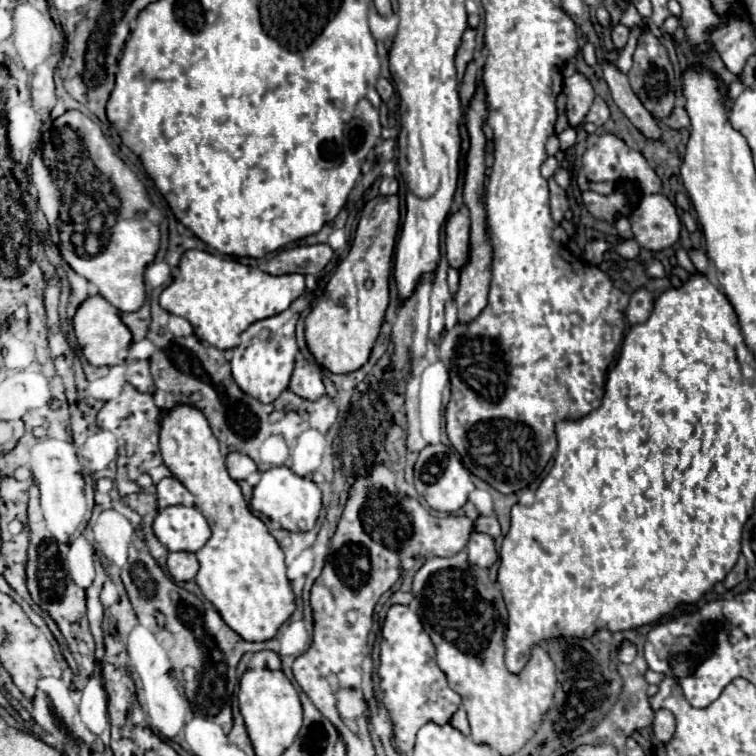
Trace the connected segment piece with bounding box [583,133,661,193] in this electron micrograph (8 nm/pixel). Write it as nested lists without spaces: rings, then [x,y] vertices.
[[[603,133],[597,137],[595,145],[591,145],[585,153],[583,153],[583,173],[587,175],[589,181],[623,181],[623,177],[631,177],[633,181],[639,181],[639,187],[643,189],[643,193],[657,193],[661,189],[661,181],[655,175],[655,171],[649,167],[649,163],[645,161],[645,157],[627,147],[619,137],[611,135],[611,133]]]

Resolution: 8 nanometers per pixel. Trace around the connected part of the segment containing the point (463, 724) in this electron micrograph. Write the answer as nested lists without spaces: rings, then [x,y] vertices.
[[[457,709],[457,713],[451,717],[451,725],[455,725],[461,733],[469,733],[469,721],[467,721],[467,713],[465,709]]]

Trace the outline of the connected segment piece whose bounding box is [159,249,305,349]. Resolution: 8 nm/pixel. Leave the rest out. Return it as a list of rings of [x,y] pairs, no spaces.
[[[191,249],[183,253],[179,271],[173,283],[163,289],[159,301],[165,311],[189,319],[201,341],[217,349],[233,349],[239,345],[239,335],[253,321],[285,311],[303,293],[305,277],[299,273],[275,277],[257,267],[241,265],[236,259]]]

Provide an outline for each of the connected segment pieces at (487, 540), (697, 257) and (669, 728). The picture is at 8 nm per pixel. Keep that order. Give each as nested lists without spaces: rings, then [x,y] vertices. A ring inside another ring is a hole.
[[[473,533],[471,541],[467,543],[467,553],[469,553],[469,561],[477,567],[491,567],[497,561],[497,551],[495,551],[495,543],[489,535],[485,533]]]
[[[689,249],[689,257],[691,257],[691,261],[693,261],[693,265],[695,265],[695,269],[699,273],[707,273],[709,259],[707,259],[705,251],[701,251],[701,249]]]
[[[659,709],[653,719],[653,739],[657,743],[669,743],[675,733],[675,719],[669,711]]]

